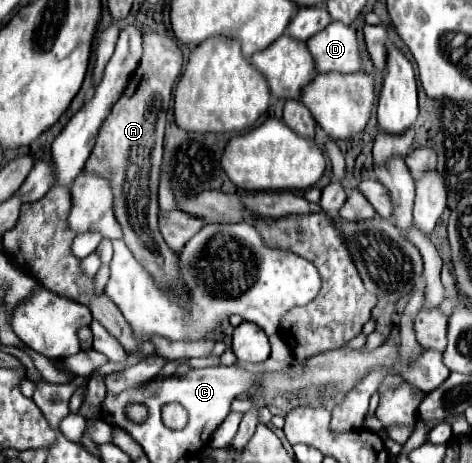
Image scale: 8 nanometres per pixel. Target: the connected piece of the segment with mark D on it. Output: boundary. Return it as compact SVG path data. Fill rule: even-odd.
M332 21L320 35L306 41L318 73L360 71L360 49L356 31L340 21Z

